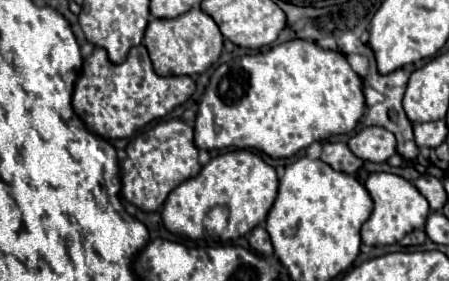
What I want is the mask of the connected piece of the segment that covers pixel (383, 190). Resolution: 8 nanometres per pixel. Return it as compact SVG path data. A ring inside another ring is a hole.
M371 173L369 179L365 181L365 187L375 201L375 209L371 217L365 221L361 229L361 239L367 245L391 245L401 241L409 231L413 229L423 229L425 221L429 217L429 201L419 193L419 189L393 173Z

